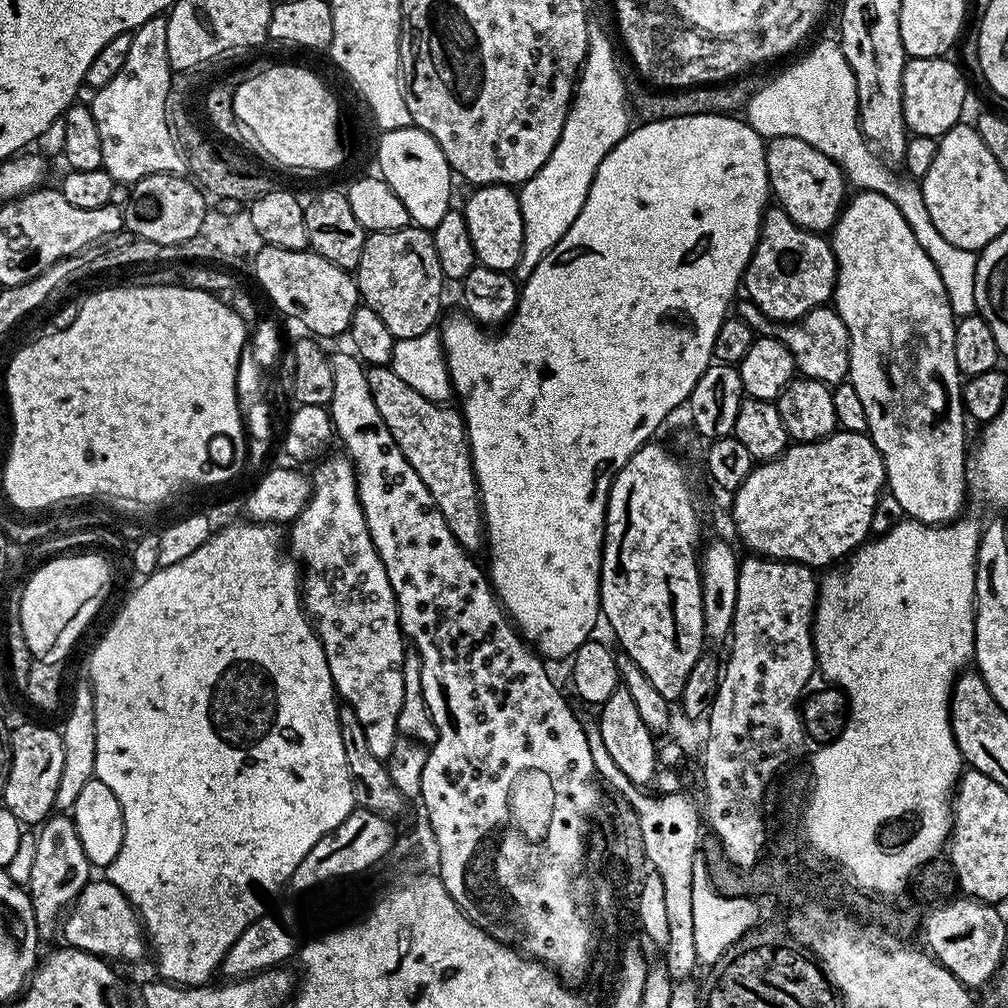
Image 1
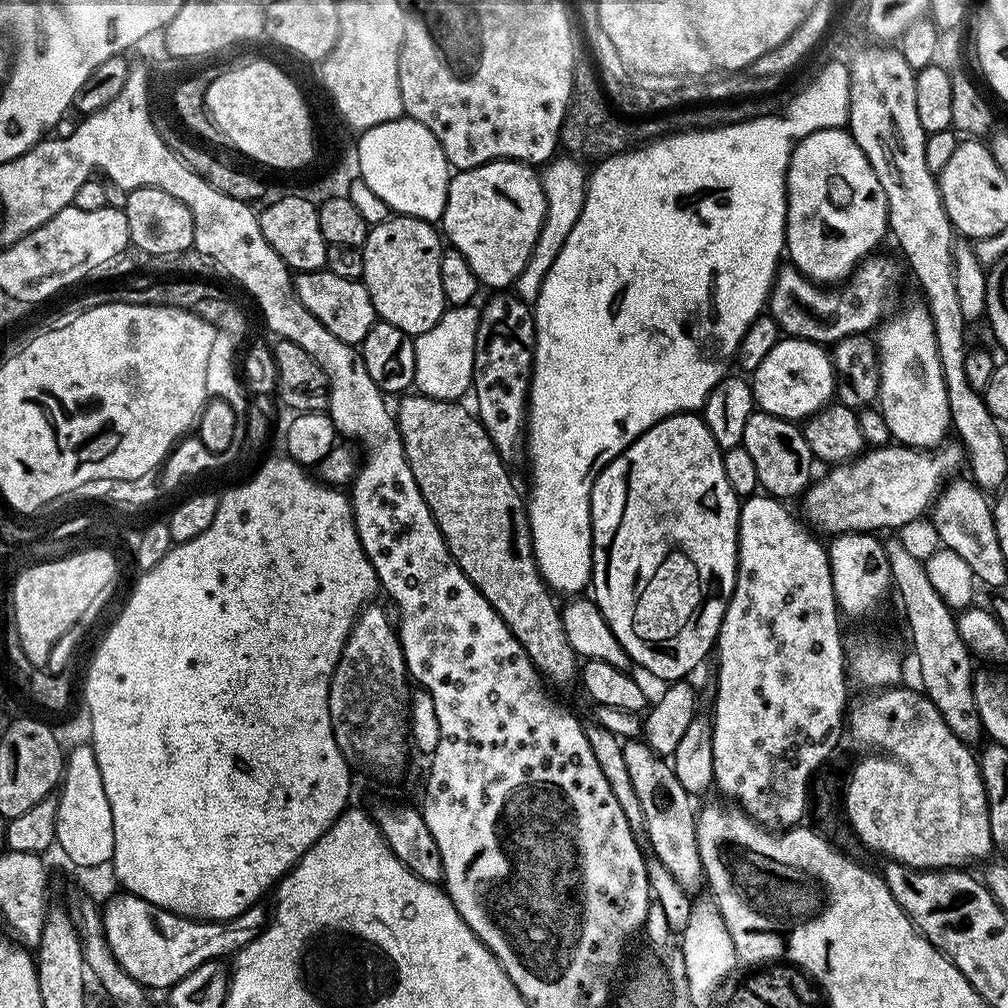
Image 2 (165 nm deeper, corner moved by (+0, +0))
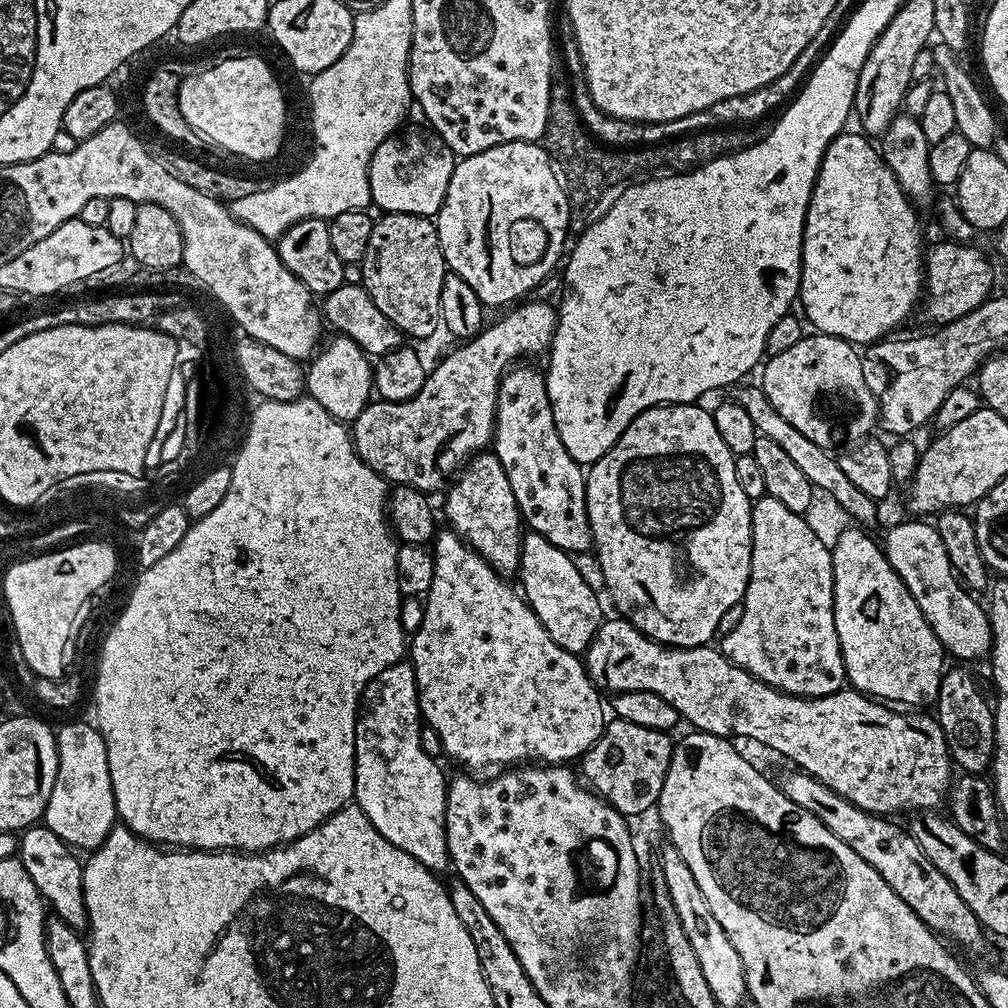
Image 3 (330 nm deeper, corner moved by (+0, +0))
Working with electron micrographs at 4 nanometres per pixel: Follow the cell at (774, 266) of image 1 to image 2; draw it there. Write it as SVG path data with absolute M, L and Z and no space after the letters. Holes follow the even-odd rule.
M880 255L865 256L852 275L836 287L821 286L797 268L781 266L776 269L767 311L778 322L785 337L797 336L799 340L812 340L815 344L831 346L847 336L871 333L897 307L900 275L906 272L901 261L900 265L894 257Z

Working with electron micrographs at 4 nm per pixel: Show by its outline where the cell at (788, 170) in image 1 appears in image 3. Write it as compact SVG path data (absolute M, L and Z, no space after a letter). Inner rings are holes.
M845 130L839 136L835 136L826 150L826 154L820 163L820 169L814 182L812 197L808 203L808 213L804 223L804 245L800 251L800 294L798 297L799 307L804 307L802 316L809 325L812 324L817 333L825 336L837 336L847 340L853 346L867 346L883 340L892 332L912 311L916 303L922 300L922 285L925 283L924 258L926 255L926 243L920 237L920 220L916 217L913 201L902 190L898 178L892 173L886 161L884 161L881 149L876 148L871 139L863 131Z

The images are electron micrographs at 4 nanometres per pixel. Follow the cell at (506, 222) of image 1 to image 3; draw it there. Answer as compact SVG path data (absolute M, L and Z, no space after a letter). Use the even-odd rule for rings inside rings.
M530 140L506 142L505 144L494 146L490 150L482 150L482 154L463 157L463 159L457 163L455 170L452 171L450 186L446 190L444 204L440 207L439 212L436 213L434 223L436 226L436 233L440 239L440 249L444 255L445 265L447 265L451 271L457 272L463 280L470 282L474 294L478 294L478 298L485 306L492 306L492 304L508 304L504 306L512 306L517 302L523 301L529 294L535 293L538 285L546 279L546 277L553 275L553 273L557 271L558 265L565 255L566 245L569 243L568 236L570 237L566 194L562 190L562 186L554 174L552 159L548 157L548 151L545 150L543 143Z

